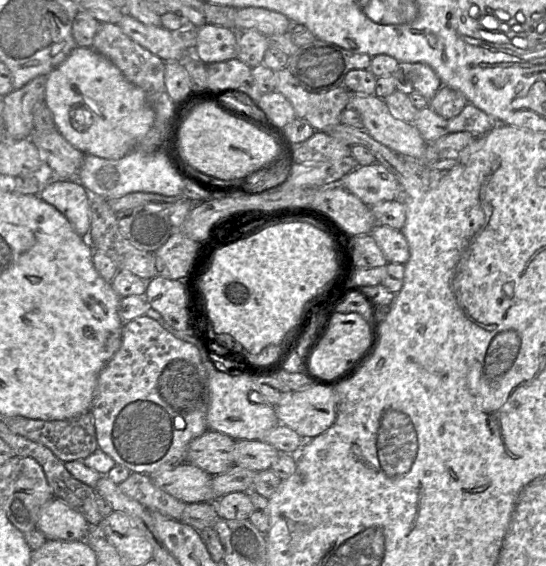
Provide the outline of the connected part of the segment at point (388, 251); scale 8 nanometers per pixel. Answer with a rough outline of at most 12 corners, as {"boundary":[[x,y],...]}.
{"boundary":[[376,224],[370,233],[388,263],[405,264],[401,230]]}

